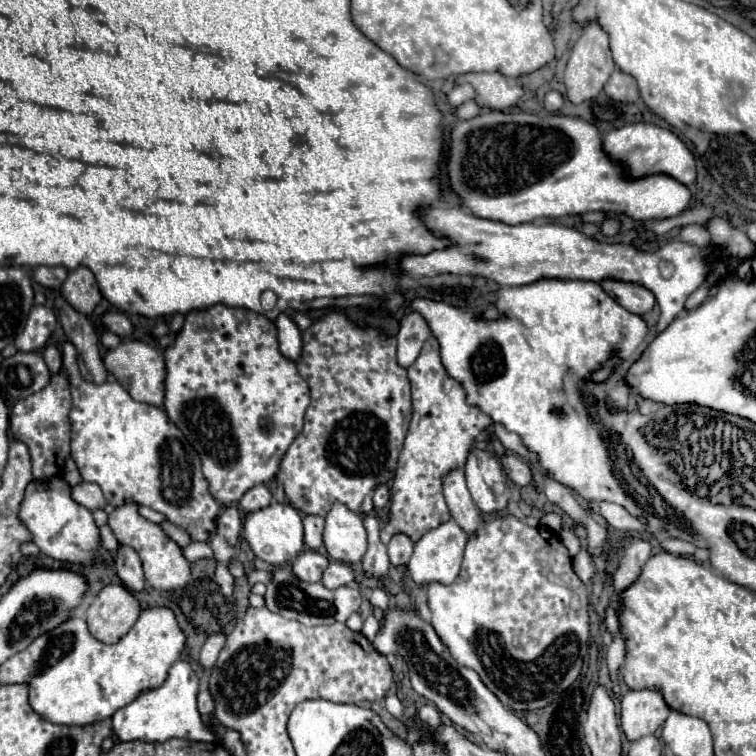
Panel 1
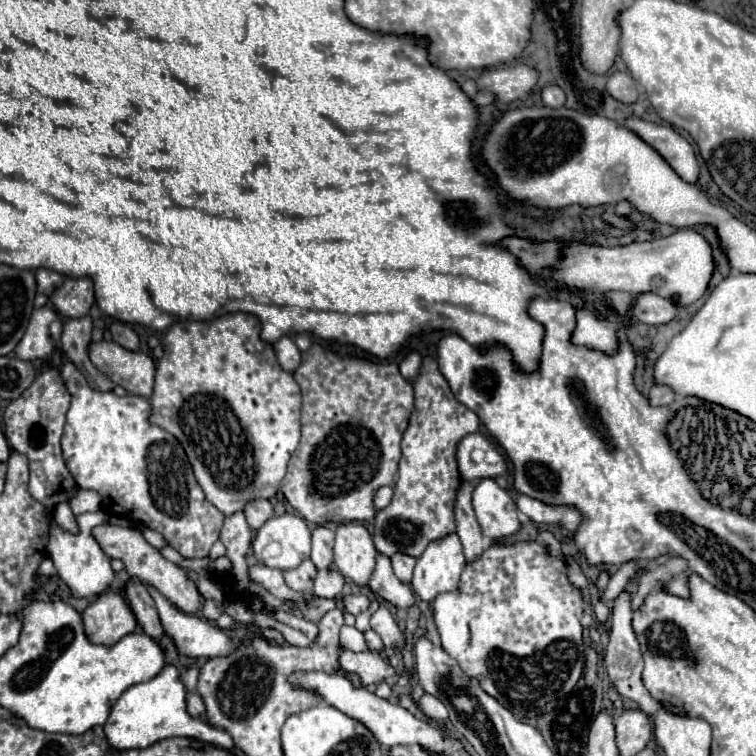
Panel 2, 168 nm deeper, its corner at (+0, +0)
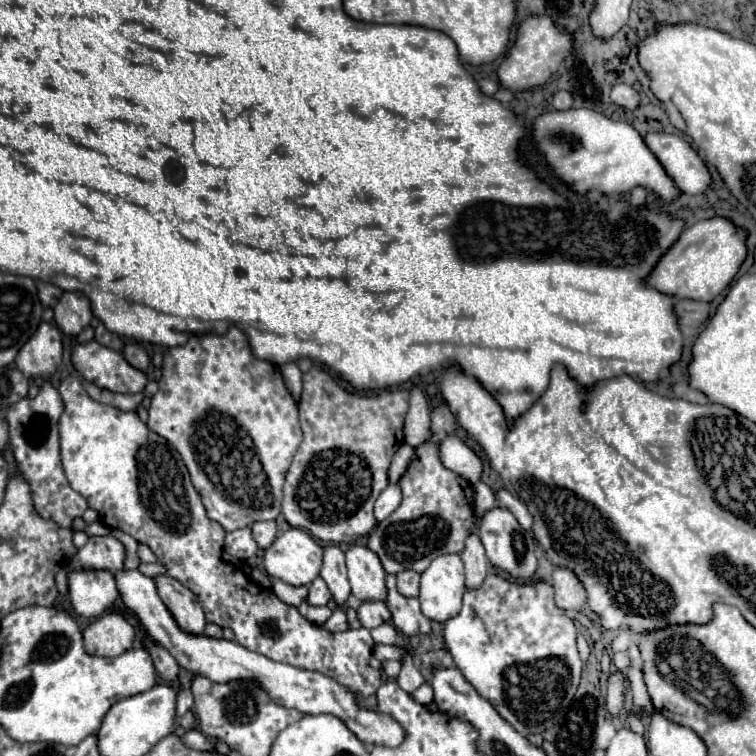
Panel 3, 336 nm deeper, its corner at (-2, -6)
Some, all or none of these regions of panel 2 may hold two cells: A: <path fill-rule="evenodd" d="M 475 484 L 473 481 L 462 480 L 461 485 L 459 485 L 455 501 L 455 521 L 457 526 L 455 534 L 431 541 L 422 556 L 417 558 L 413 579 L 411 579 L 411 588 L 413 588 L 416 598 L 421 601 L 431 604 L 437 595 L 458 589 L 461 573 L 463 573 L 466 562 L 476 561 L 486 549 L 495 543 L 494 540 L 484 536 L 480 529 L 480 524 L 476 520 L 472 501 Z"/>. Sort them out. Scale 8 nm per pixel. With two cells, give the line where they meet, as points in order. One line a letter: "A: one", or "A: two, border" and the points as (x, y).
A: two, border (456, 533), (462, 545), (462, 554), (466, 561)

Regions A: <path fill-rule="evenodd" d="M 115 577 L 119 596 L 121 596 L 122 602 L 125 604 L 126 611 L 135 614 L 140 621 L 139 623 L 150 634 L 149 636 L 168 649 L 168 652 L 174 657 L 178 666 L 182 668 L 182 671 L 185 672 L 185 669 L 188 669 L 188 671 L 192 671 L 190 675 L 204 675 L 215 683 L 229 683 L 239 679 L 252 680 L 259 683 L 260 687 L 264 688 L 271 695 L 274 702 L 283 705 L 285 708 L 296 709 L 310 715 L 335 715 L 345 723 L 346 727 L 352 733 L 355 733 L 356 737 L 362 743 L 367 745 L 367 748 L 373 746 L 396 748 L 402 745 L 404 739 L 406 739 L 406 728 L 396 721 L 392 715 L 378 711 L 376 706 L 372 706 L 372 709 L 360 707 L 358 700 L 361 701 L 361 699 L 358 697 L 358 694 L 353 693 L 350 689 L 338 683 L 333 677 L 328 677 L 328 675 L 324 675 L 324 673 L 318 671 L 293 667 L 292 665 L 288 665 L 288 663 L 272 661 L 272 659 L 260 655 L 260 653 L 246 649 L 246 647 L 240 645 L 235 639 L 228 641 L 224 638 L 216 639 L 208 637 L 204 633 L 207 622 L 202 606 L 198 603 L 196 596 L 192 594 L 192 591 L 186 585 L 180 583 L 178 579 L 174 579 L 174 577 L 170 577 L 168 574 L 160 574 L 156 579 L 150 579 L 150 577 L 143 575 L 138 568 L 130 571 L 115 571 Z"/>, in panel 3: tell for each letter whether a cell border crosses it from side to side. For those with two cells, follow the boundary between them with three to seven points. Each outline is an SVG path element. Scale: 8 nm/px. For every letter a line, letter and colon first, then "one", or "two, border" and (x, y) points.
A: two, border (153, 579), (159, 598), (176, 622), (187, 632), (203, 632)

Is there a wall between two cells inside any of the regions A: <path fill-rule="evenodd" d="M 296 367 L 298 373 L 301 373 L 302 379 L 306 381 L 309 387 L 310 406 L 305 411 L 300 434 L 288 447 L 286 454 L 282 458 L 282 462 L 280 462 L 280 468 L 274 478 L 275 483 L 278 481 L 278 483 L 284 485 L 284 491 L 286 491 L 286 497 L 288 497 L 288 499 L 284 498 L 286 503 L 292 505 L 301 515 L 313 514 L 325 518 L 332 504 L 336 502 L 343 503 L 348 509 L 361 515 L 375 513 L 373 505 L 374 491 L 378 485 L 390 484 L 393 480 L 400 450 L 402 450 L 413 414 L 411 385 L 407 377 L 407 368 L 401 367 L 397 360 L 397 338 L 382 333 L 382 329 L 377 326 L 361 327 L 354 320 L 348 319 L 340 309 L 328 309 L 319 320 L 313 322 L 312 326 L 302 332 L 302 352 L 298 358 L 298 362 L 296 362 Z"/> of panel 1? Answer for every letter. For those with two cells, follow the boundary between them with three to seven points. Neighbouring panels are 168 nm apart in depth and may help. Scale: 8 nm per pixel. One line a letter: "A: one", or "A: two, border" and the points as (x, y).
A: one

